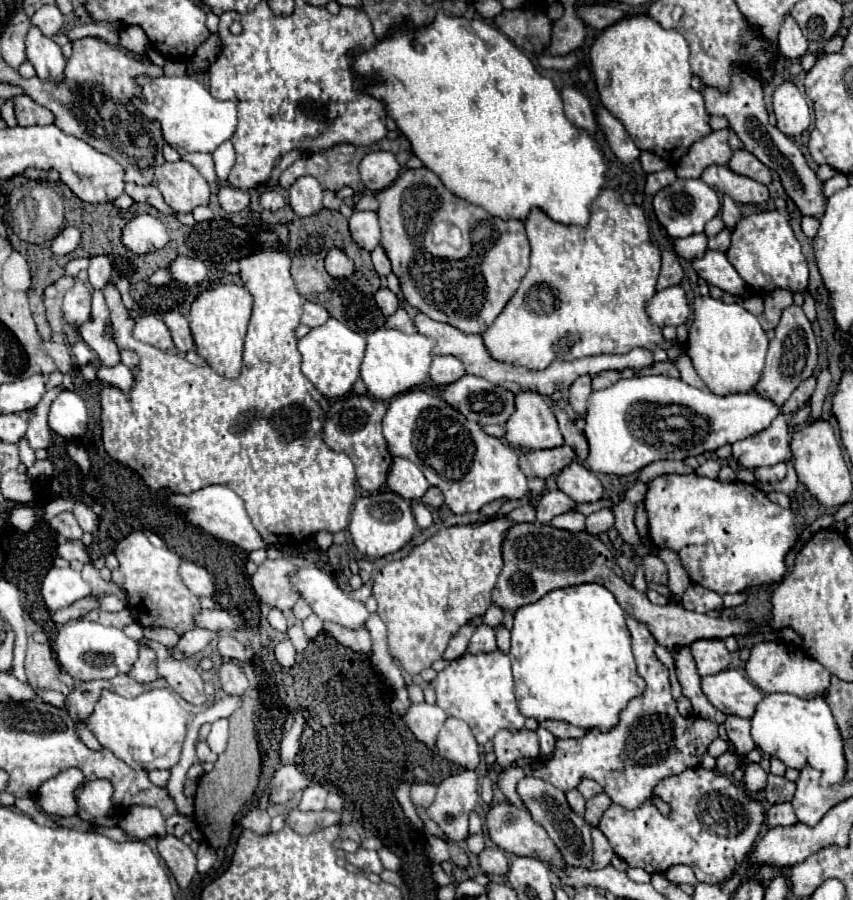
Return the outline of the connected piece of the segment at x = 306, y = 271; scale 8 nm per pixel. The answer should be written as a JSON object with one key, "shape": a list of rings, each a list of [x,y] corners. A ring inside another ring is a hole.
{"shape":[[[324,208],[314,216],[294,218],[288,224],[276,224],[276,226],[264,224],[264,230],[276,232],[280,238],[280,248],[286,254],[290,254],[290,258],[292,258],[290,272],[292,272],[292,278],[294,278],[294,284],[296,284],[296,290],[300,296],[304,296],[310,302],[322,304],[330,312],[332,318],[340,320],[342,324],[348,324],[348,328],[352,328],[360,334],[370,334],[384,326],[386,318],[376,308],[372,294],[362,294],[362,292],[354,290],[352,276],[336,280],[324,268],[324,258],[330,248],[340,246],[340,242],[352,242],[350,232],[348,232],[348,220],[338,210]]]}

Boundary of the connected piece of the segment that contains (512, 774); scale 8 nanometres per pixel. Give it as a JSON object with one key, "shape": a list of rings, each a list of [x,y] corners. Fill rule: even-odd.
{"shape":[[[510,768],[498,774],[498,786],[508,796],[512,804],[522,804],[520,796],[516,796],[516,784],[520,778],[524,778],[530,772],[530,768]]]}

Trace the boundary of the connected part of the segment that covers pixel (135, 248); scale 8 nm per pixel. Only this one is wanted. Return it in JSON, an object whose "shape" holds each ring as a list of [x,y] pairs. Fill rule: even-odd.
{"shape":[[[144,214],[126,224],[122,242],[134,254],[146,254],[154,248],[164,248],[164,244],[168,242],[168,232],[158,218]]]}

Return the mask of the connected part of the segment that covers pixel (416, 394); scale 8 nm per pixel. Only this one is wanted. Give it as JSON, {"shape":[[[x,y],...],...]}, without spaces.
{"shape":[[[412,388],[398,394],[382,418],[382,434],[390,454],[412,460],[428,482],[442,490],[444,502],[454,514],[478,512],[484,504],[502,496],[514,500],[528,492],[526,476],[518,466],[518,454],[440,400],[436,390]]]}

